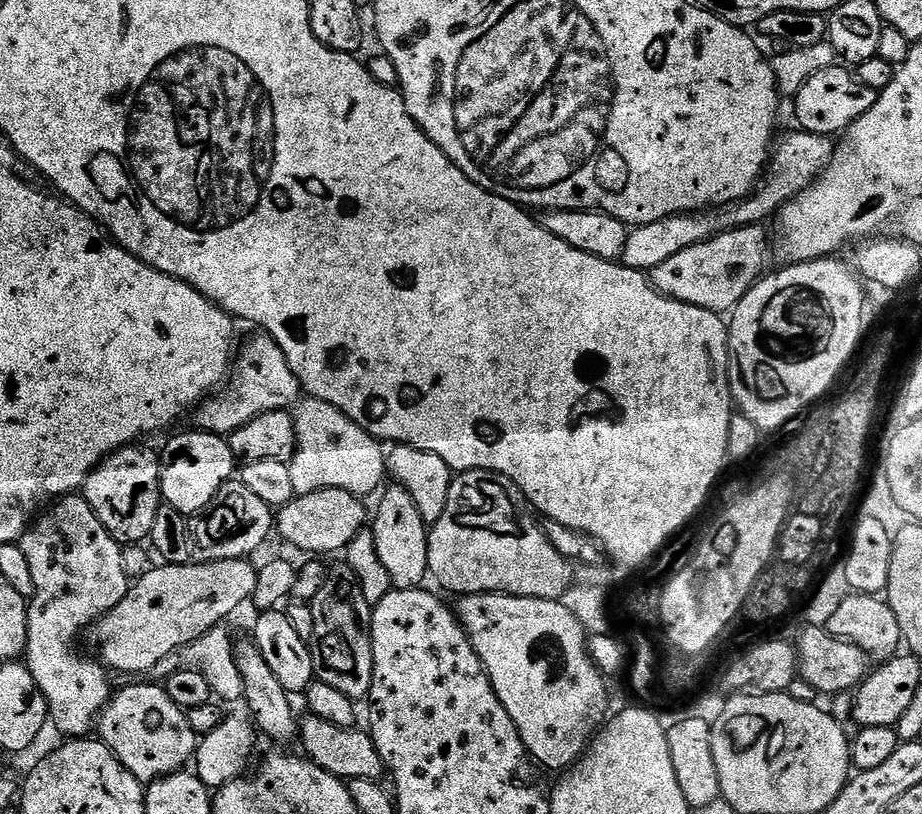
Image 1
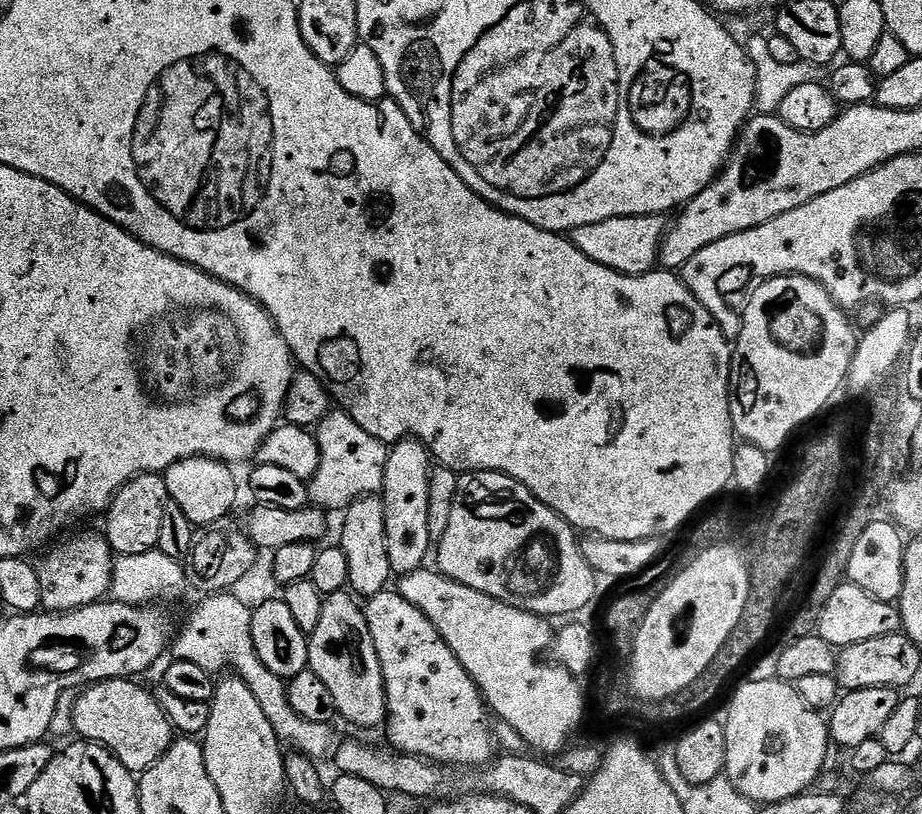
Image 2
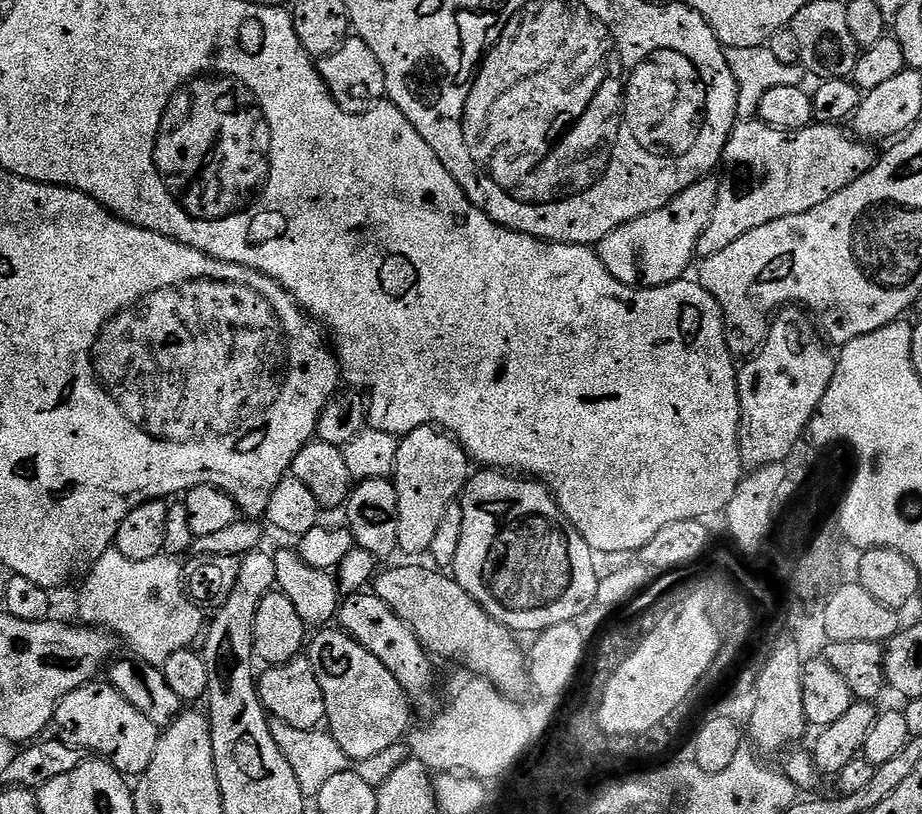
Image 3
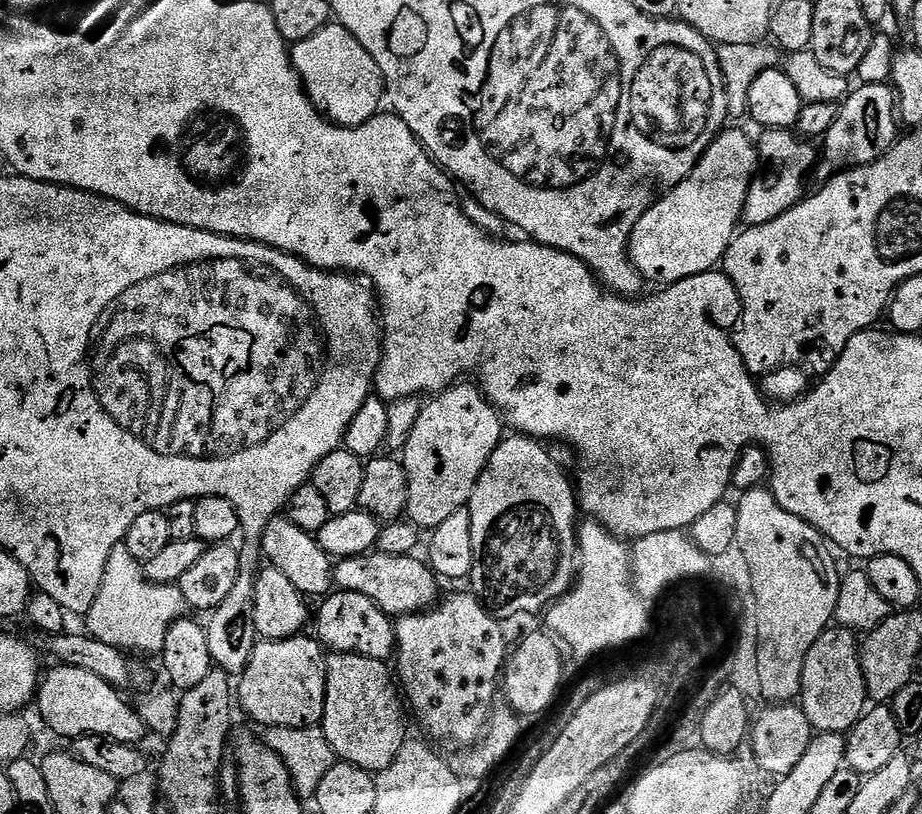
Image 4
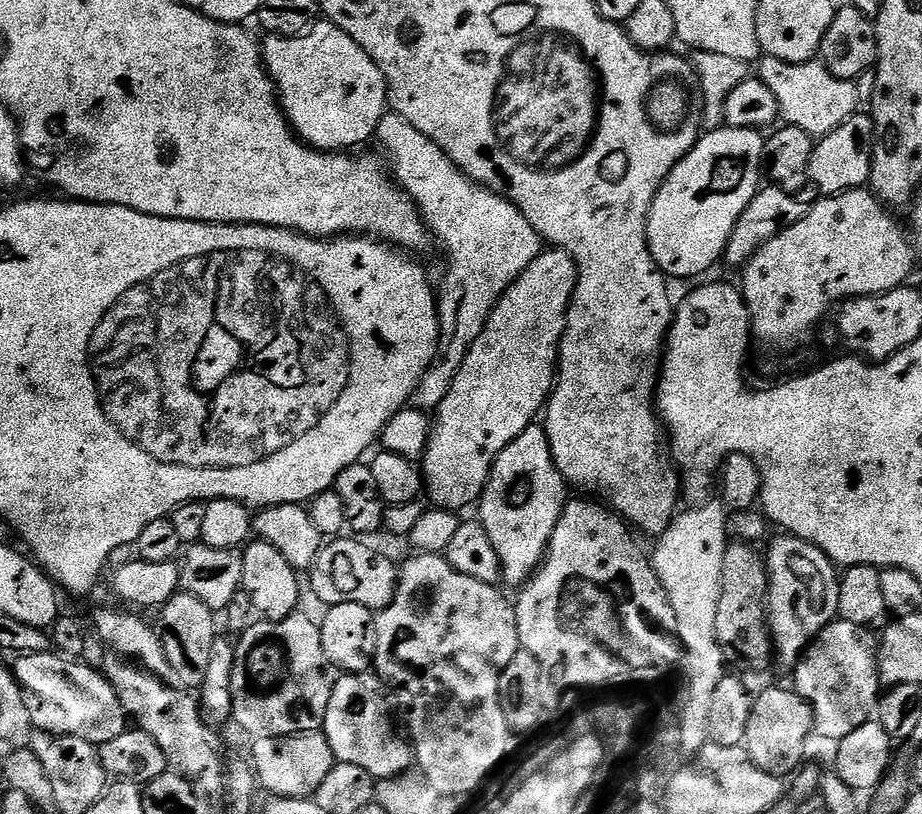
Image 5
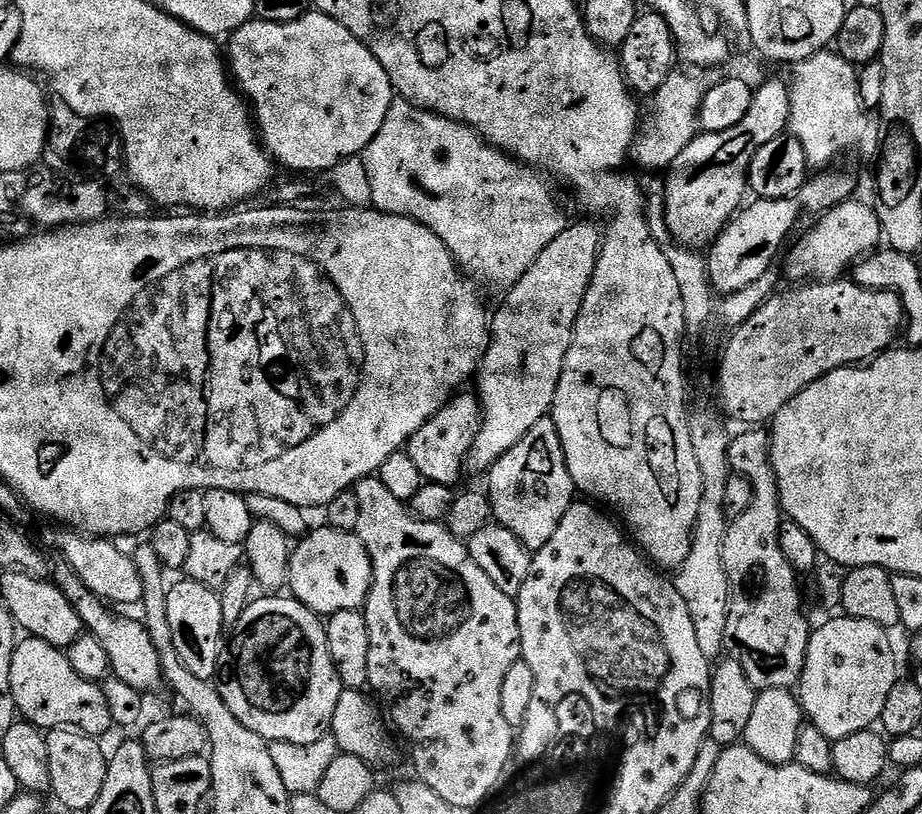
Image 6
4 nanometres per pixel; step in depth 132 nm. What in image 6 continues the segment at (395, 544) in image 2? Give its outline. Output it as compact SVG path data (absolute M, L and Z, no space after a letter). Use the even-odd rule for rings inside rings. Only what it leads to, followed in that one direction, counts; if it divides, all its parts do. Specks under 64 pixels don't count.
M569 223L567 228L538 254L534 266L518 278L518 282L507 289L508 297L490 320L488 349L480 359L480 367L474 377L475 391L478 393L482 423L476 440L468 455L467 467L481 474L487 473L543 416L549 415L554 402L554 394L558 390L558 382L562 374L562 366L566 362L566 350L570 350L570 342L574 334L574 322L578 318L578 310L582 310L582 302L586 298L586 290L594 278L594 266L600 257L601 229L592 224Z

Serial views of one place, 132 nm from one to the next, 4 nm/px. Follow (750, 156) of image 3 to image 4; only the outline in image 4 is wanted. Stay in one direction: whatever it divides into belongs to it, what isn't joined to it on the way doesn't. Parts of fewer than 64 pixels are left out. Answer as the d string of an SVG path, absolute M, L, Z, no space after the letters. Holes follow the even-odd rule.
M776 130L771 136L772 140L764 140L758 144L762 167L752 181L744 206L743 223L753 228L786 214L794 205L805 199L804 179L807 178L812 163L818 160L817 153L816 156L812 153L813 145L798 139L791 131Z

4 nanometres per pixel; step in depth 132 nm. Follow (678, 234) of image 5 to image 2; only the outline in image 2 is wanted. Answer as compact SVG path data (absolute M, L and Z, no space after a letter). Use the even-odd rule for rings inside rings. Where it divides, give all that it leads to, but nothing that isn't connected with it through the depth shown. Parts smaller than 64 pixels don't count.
M619 216L606 218L606 222L594 222L590 226L578 226L570 233L572 245L586 258L620 272L623 276L645 276L657 267L660 244L664 240L666 220L658 216Z

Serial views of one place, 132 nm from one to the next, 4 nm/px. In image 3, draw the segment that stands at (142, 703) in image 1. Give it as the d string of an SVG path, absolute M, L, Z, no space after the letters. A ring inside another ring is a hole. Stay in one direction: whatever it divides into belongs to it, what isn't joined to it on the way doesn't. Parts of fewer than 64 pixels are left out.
M89 682L82 685L81 688L75 688L70 694L66 694L60 700L60 705L56 708L55 727L60 727L65 737L71 743L85 749L91 750L93 753L99 754L101 757L107 758L111 764L123 772L125 777L136 778L141 775L150 762L154 759L154 754L158 748L161 729L155 722L149 718L142 710L138 710L133 706L122 693L111 682Z

